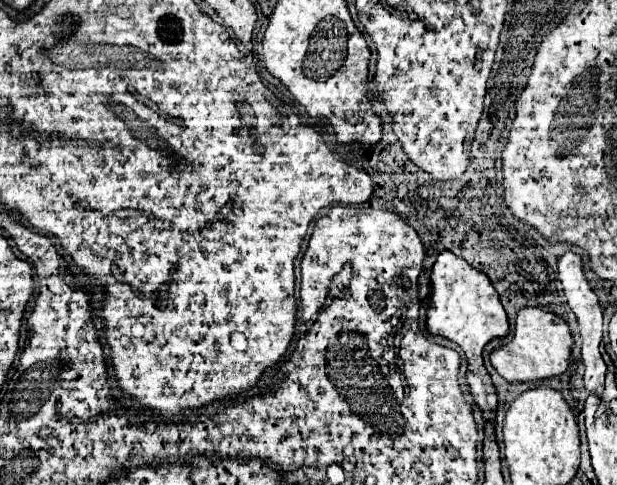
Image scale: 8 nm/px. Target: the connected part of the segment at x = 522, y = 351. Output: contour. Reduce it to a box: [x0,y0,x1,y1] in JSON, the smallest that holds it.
[490,307,574,383]

